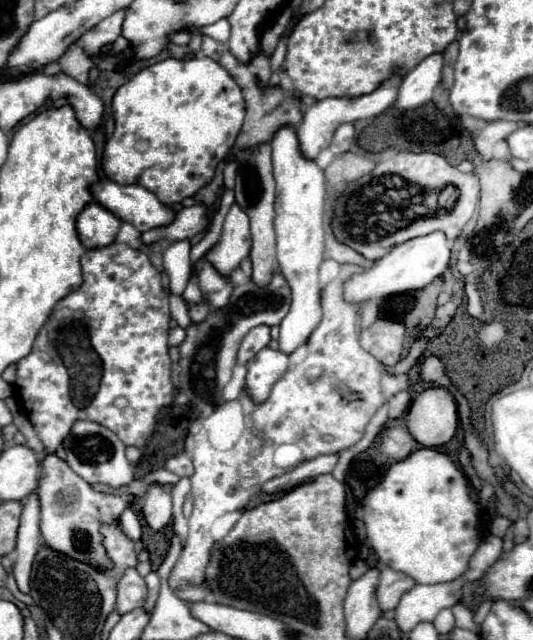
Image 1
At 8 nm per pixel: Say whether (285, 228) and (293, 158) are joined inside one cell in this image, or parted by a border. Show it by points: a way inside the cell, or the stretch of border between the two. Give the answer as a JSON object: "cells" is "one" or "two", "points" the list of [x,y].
{"cells":"one","points":[[303,222],[290,180]]}

